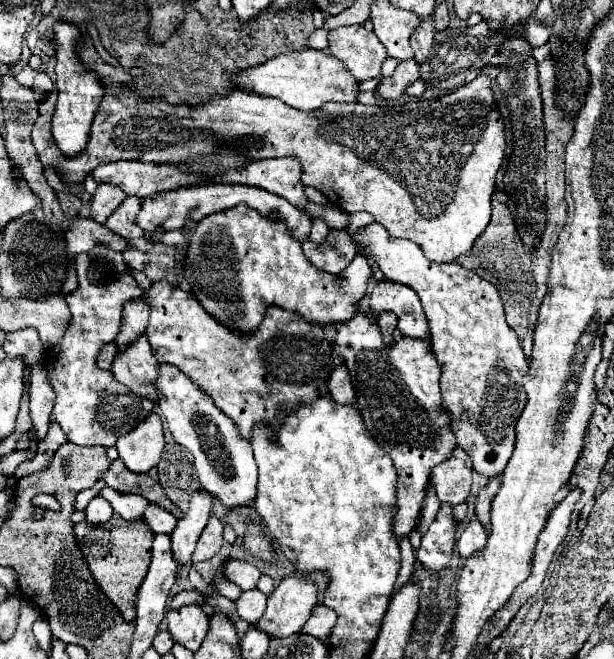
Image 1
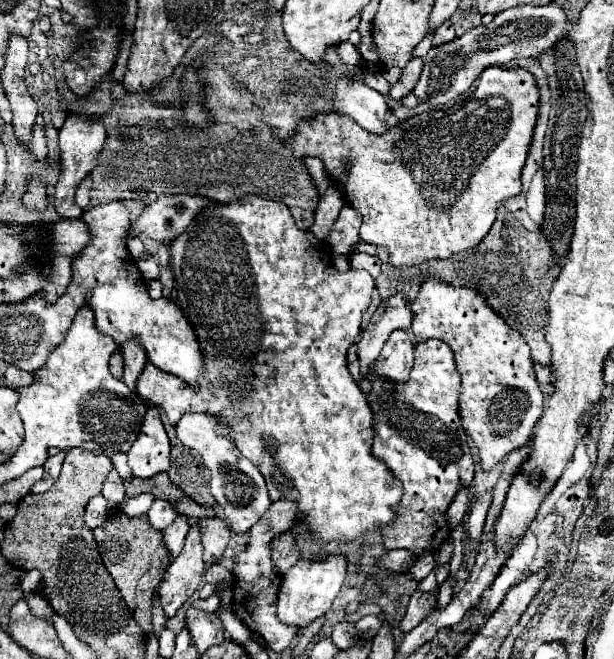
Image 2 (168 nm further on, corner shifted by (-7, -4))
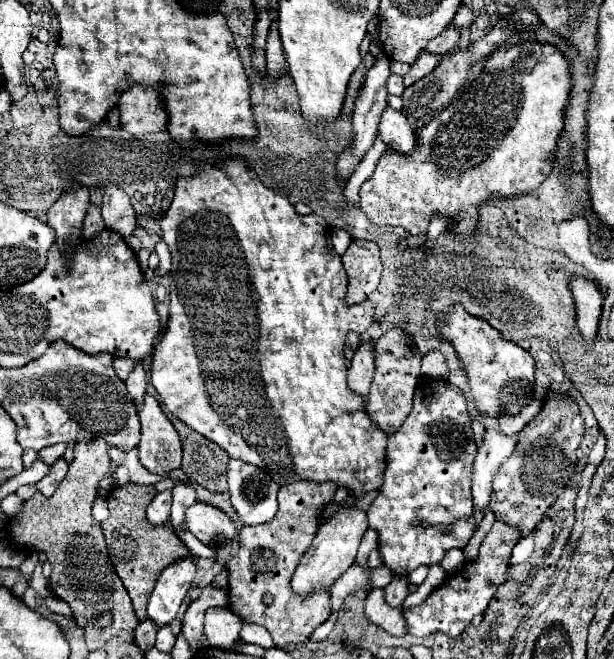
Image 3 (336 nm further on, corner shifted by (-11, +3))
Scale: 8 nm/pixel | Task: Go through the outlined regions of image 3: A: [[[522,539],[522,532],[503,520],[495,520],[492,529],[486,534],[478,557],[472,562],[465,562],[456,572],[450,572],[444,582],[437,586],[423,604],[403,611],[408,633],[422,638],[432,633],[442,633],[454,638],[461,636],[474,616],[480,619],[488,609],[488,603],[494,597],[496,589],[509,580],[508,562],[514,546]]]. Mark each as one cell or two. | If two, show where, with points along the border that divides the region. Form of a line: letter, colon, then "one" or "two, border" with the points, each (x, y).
A: one

